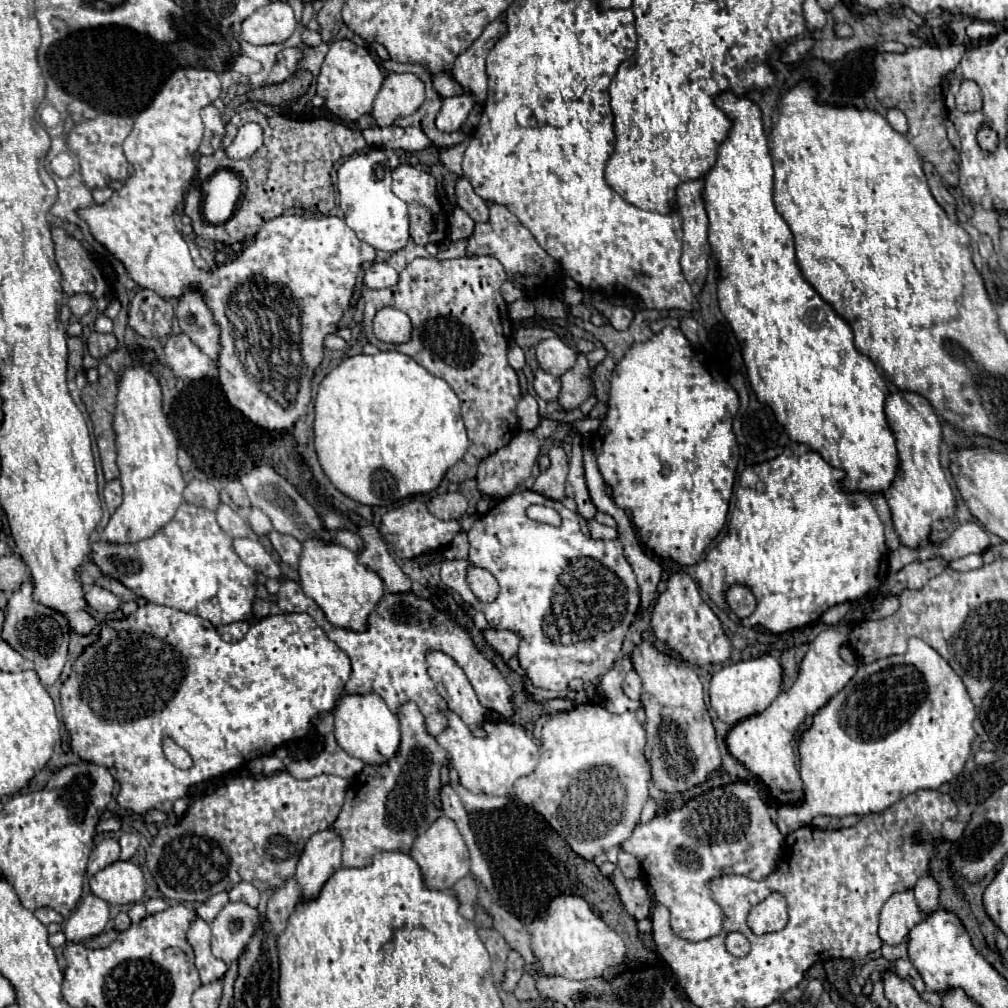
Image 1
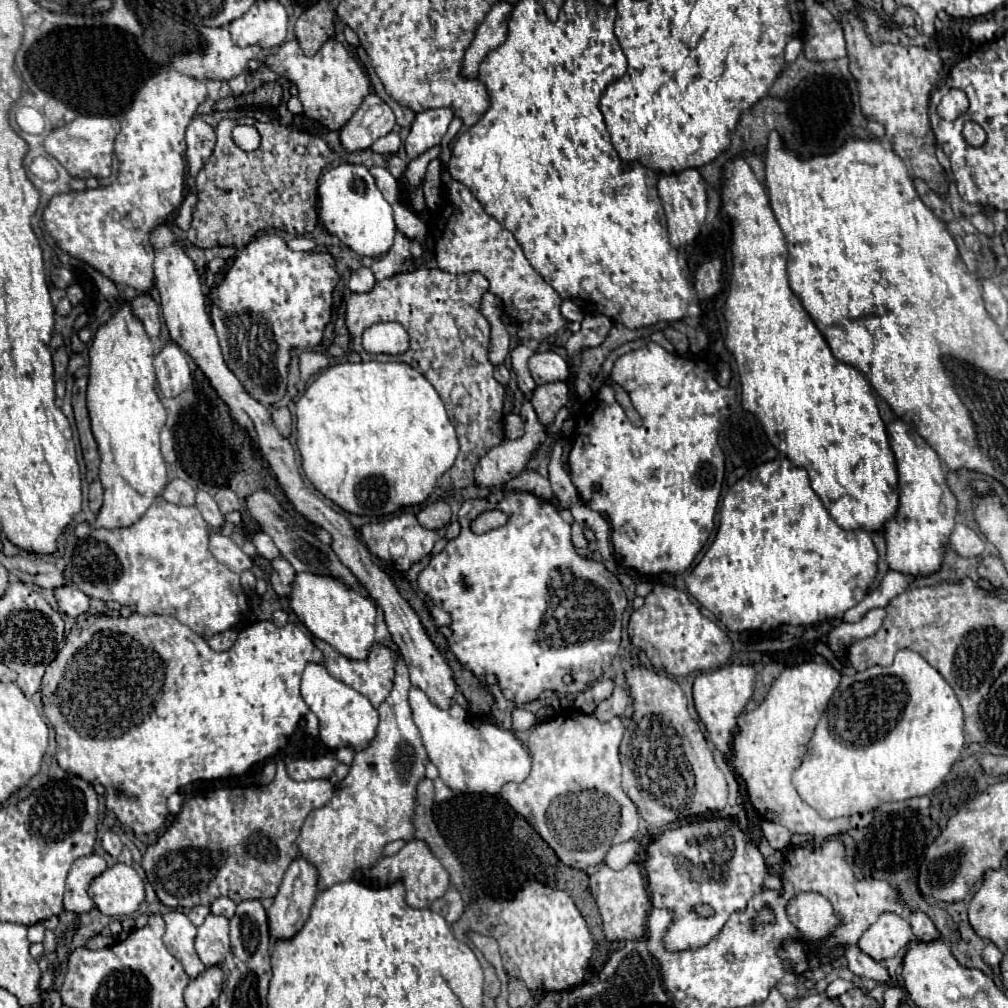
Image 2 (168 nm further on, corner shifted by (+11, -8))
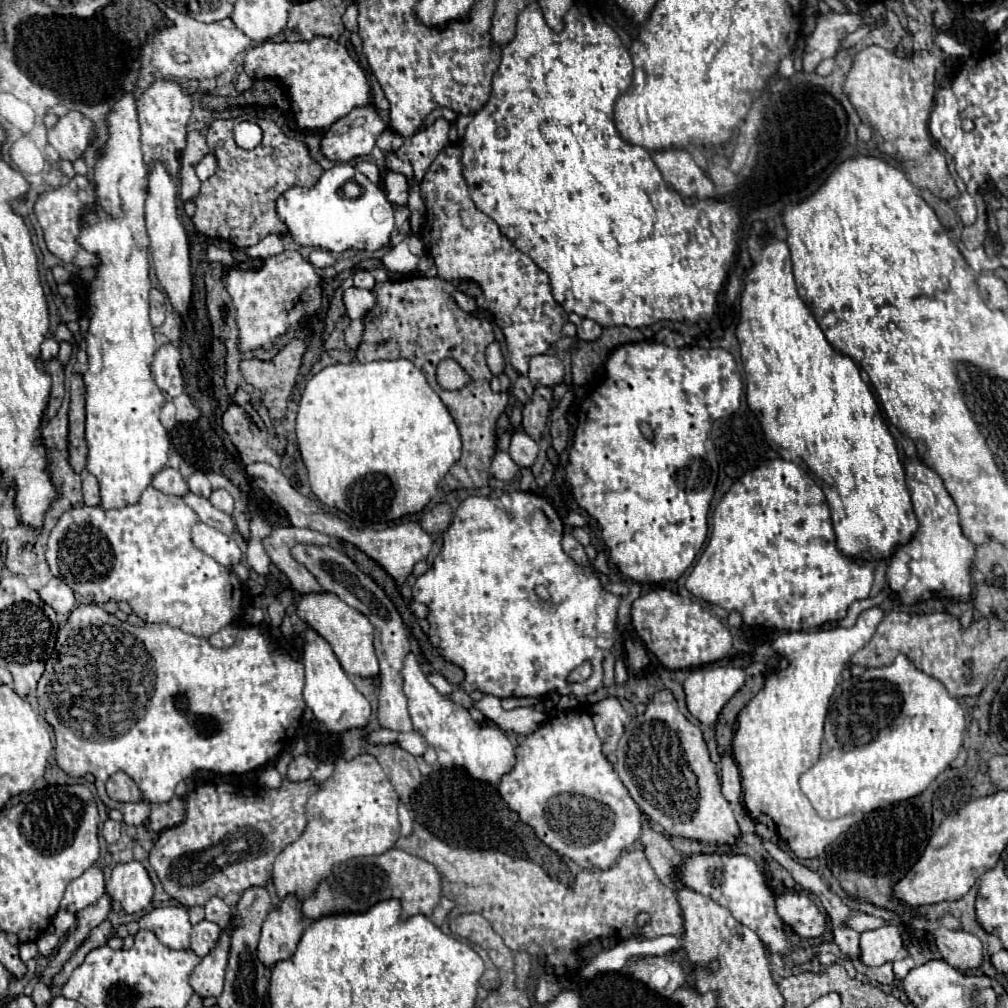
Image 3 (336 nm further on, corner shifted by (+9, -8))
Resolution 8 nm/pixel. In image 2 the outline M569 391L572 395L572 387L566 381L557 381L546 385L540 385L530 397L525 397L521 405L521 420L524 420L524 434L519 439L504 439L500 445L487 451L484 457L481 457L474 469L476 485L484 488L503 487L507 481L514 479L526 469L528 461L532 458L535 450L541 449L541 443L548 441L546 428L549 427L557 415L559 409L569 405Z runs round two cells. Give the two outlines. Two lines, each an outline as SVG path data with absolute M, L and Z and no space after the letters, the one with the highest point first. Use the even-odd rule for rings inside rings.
M557 381L538 386L530 395L537 419L544 427L553 423L559 409L569 405L569 391L572 395L572 387L566 381Z
M525 397L523 405L521 405L521 420L524 420L524 434L519 439L504 439L500 445L493 447L487 451L484 457L481 457L474 469L474 477L476 485L484 488L503 487L507 481L514 479L526 469L528 461L532 458L535 450L541 449L541 443L548 441L546 427L537 419L534 407L529 397Z

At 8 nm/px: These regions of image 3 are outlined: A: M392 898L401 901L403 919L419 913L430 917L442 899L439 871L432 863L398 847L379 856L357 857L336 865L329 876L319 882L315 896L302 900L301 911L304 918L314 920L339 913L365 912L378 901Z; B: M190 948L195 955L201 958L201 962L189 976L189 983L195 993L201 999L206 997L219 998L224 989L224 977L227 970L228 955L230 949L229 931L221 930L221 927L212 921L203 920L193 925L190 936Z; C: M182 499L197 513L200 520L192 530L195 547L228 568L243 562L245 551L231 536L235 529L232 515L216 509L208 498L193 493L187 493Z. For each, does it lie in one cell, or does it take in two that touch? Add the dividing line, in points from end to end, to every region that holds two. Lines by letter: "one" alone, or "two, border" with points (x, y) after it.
A: one
B: two, border (225, 931), (219, 937), (214, 947), (201, 958)
C: two, border (200, 522), (202, 521), (230, 536)

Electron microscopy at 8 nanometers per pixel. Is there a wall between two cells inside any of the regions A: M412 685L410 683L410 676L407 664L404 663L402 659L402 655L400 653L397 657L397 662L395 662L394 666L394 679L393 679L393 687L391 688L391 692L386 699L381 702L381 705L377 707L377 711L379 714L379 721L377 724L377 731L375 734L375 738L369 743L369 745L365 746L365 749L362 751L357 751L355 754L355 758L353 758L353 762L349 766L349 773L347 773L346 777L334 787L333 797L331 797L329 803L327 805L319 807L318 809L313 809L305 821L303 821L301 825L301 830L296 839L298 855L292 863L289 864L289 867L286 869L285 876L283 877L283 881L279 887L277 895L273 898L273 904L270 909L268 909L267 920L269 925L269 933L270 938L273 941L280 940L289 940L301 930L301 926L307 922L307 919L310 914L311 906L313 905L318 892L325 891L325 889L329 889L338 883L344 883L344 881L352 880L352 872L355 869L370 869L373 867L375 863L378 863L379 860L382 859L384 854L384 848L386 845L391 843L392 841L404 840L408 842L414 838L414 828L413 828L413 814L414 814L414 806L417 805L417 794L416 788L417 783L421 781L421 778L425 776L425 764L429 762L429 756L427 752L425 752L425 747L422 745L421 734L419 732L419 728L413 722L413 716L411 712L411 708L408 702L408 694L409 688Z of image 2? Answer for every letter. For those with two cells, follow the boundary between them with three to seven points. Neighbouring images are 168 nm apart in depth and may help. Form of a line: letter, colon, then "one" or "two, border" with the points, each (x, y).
A: two, border (297, 858), (306, 859), (316, 870), (318, 891)

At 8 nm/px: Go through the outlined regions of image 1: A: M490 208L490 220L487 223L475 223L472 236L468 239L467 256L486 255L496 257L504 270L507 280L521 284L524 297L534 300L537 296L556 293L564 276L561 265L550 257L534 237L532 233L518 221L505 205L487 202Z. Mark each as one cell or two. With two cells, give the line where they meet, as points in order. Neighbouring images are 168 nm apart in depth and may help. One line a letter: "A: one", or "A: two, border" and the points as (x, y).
A: one

